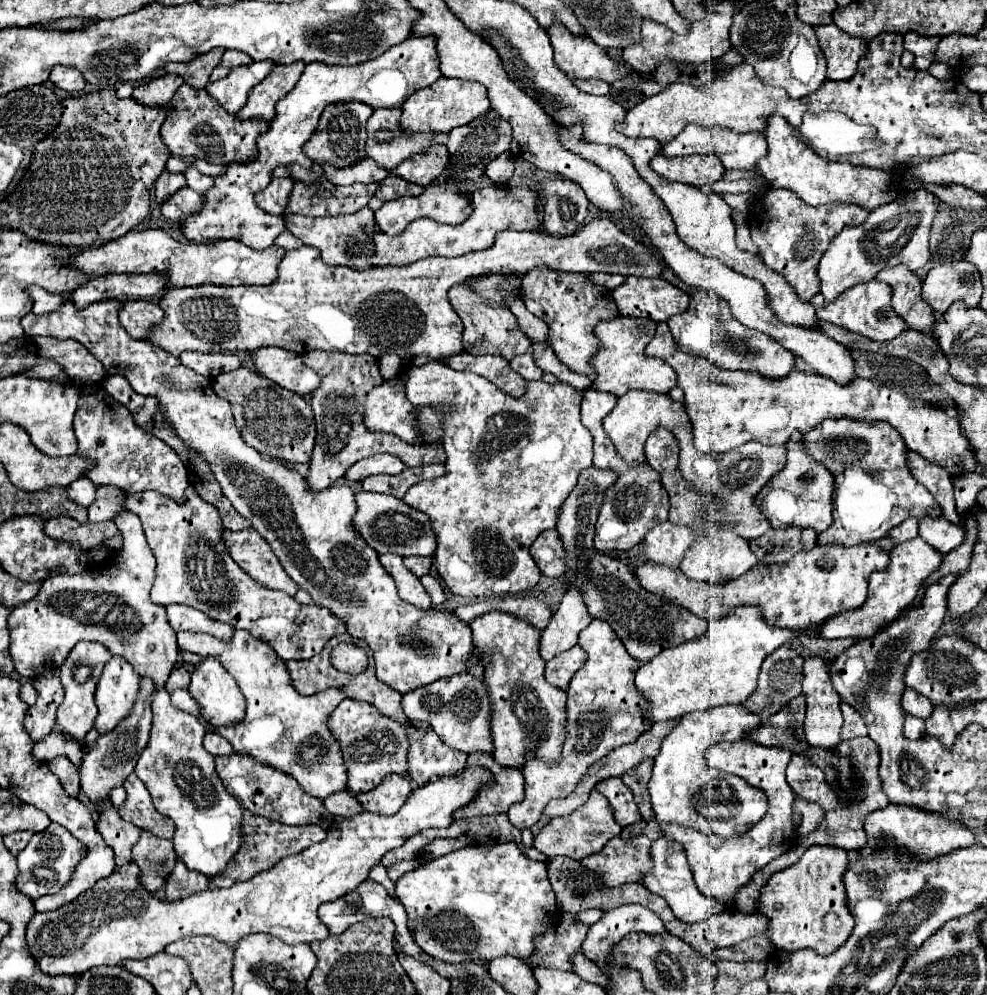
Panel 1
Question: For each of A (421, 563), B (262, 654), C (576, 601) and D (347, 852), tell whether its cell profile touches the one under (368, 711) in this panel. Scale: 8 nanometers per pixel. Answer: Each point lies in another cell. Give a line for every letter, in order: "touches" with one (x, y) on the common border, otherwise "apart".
A: apart
B: touches (338, 743)
C: apart
D: apart

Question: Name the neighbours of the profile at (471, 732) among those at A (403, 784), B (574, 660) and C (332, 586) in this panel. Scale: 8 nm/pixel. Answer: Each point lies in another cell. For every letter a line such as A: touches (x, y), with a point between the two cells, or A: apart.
A: apart
B: apart
C: touches (443, 677)

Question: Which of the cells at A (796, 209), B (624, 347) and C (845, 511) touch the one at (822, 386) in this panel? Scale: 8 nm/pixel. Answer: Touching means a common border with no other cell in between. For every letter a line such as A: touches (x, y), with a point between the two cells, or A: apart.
A: apart
B: touches (660, 357)
C: touches (864, 424)

